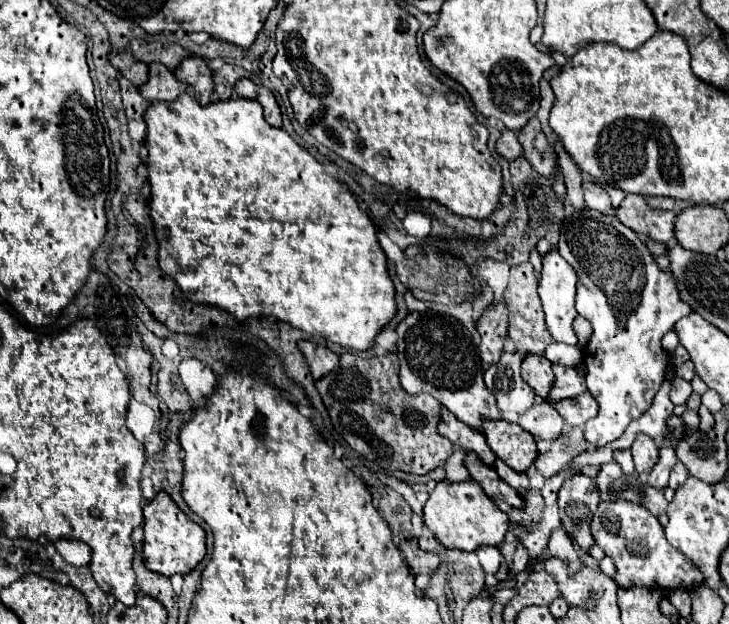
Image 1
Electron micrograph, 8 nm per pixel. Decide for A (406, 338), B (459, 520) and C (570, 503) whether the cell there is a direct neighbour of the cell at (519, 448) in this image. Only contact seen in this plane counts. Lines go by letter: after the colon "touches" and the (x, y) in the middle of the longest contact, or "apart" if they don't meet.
A: touches (488, 419)
B: apart
C: apart

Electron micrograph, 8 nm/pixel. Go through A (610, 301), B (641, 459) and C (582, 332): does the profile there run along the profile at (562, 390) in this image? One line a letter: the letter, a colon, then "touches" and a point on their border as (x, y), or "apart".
A: touches (585, 382)
B: apart
C: apart

